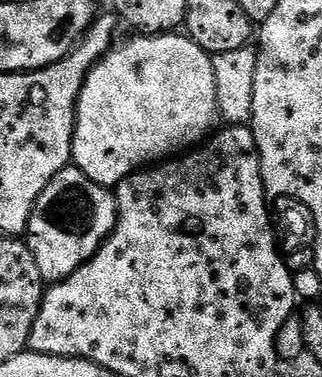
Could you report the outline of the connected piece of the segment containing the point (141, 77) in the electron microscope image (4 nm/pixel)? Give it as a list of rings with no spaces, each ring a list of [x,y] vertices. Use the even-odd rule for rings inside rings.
[[[180,32],[132,37],[136,38],[113,45],[107,56],[93,66],[76,101],[72,162],[90,180],[109,188],[119,186],[124,178],[149,164],[159,164],[189,148],[199,147],[221,121],[212,55]]]

